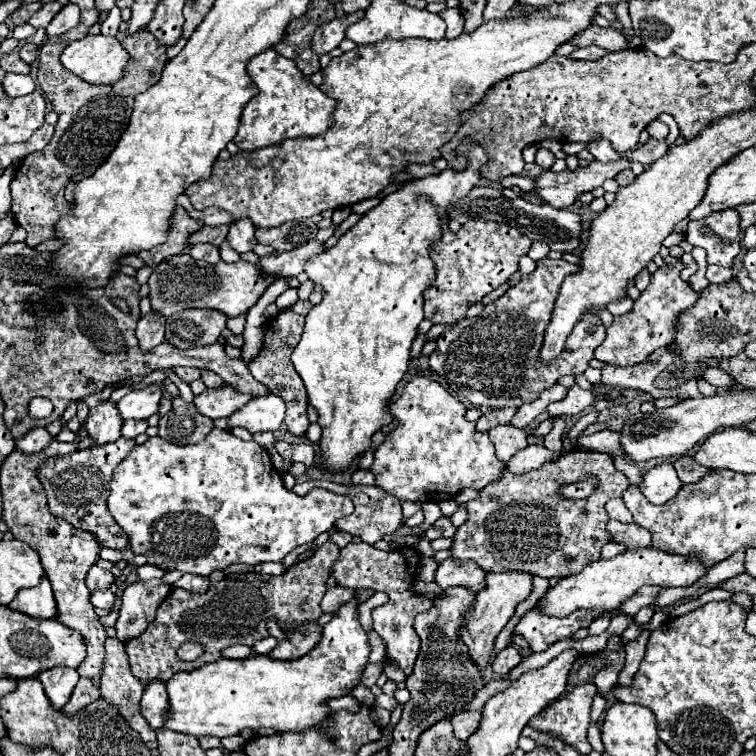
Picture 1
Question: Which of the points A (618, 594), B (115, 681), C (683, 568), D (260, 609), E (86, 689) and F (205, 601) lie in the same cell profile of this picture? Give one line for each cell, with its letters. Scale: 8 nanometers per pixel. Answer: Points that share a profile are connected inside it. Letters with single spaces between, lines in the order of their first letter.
A C
B
D F
E

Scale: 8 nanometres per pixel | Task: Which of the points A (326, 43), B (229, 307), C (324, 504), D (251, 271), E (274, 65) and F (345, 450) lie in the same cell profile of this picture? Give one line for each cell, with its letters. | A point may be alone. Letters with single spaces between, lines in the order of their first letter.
A
B D
C
E
F

